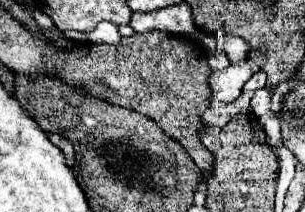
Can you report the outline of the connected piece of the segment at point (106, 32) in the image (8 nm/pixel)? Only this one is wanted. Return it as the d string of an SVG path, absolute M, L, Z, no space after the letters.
M101 22L93 32L89 32L89 42L93 42L93 44L119 44L121 34L115 24Z

